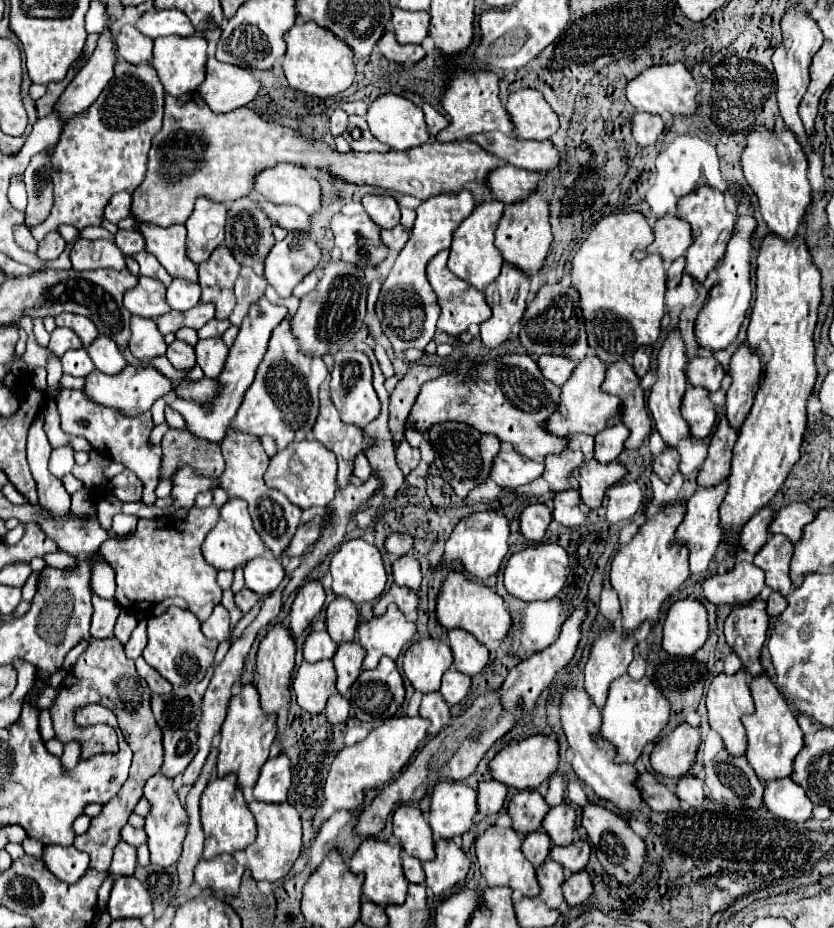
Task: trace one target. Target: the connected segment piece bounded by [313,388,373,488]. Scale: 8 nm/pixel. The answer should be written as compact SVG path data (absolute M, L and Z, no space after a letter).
M321 388L319 392L321 408L319 418L315 422L315 440L321 442L327 450L331 450L337 456L339 474L337 474L337 486L343 488L349 484L349 478L353 476L353 462L359 454L365 454L373 442L369 436L365 436L363 430L355 426L347 426L339 420L337 408L331 402L329 390Z

